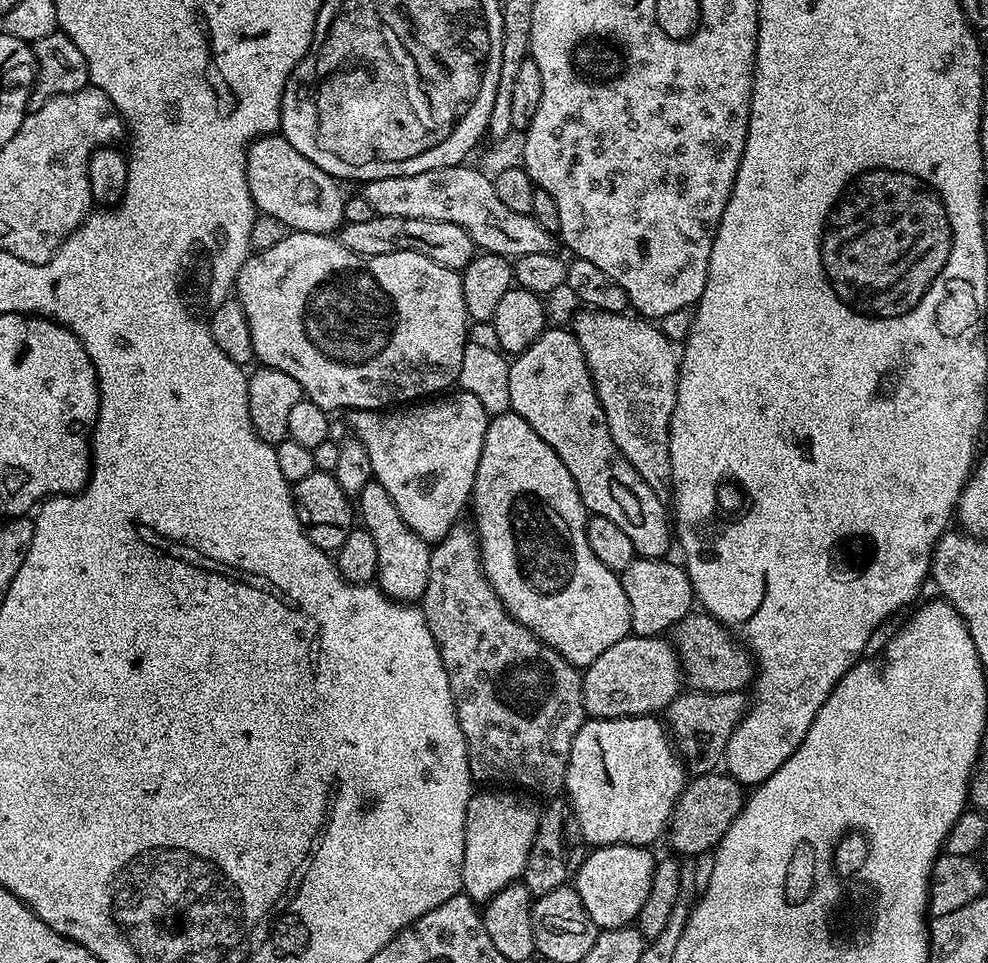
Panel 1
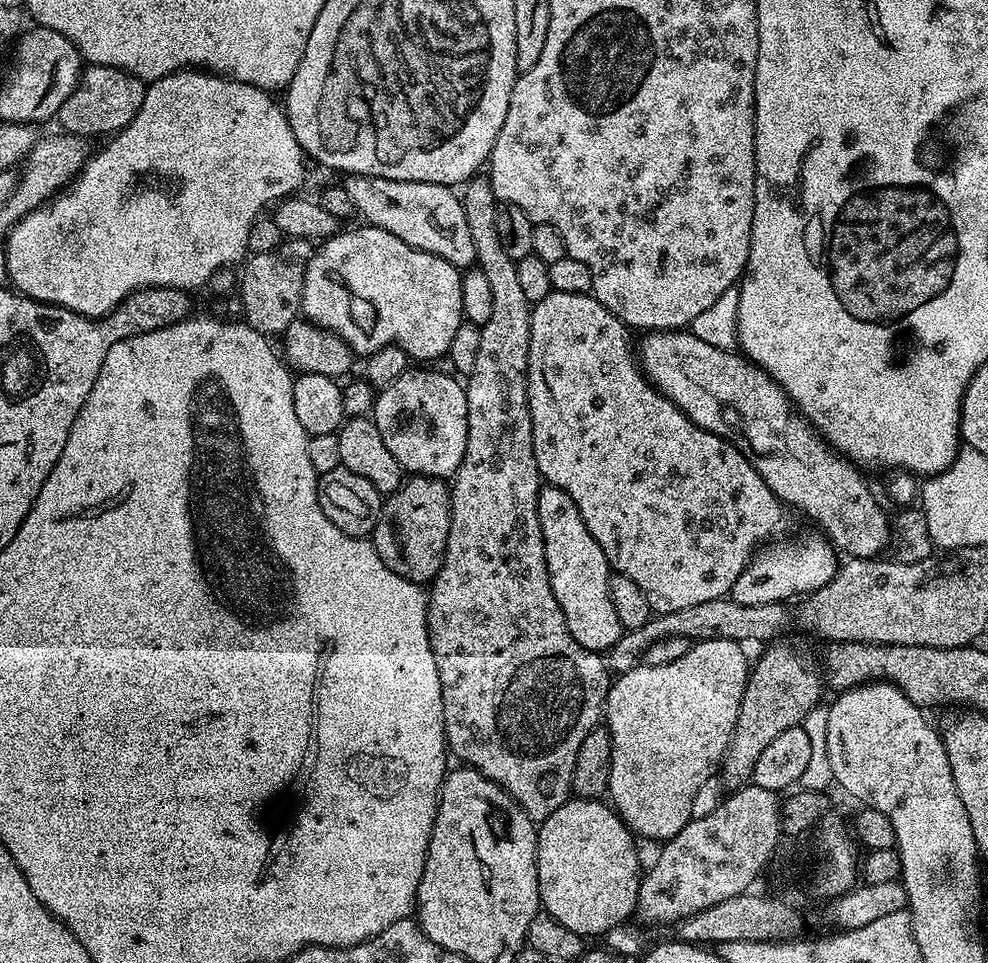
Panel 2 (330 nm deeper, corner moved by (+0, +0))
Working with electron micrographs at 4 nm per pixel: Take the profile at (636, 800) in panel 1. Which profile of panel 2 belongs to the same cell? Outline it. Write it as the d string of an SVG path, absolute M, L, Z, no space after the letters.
M697 640L689 646L682 658L678 658L674 662L666 662L666 666L650 666L640 662L628 672L619 673L611 681L606 701L606 727L612 743L608 796L616 815L628 825L637 837L645 836L648 840L667 842L674 839L682 830L682 826L686 826L689 820L693 819L692 807L695 806L696 799L699 798L700 791L704 788L704 783L711 776L715 777L719 773L720 766L724 763L724 752L728 749L728 743L732 740L734 728L738 722L738 710L742 702L742 694L746 694L750 671L750 656L748 660L748 656L743 650L745 649L734 640Z

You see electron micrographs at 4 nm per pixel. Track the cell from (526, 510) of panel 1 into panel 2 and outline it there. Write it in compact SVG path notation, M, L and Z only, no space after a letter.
M541 487L538 522L544 535L550 586L554 590L554 598L558 598L558 606L566 618L570 634L574 634L586 650L607 653L620 640L622 629L618 614L614 614L614 602L610 602L610 565L606 554L602 554L602 546L594 542L586 522L582 522L582 514L578 514L574 498L561 488Z

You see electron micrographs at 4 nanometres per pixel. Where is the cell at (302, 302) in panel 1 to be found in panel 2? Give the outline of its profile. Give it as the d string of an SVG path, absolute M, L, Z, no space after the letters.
M359 226L349 232L337 231L313 251L304 268L300 310L303 319L322 326L352 347L357 357L367 358L373 352L395 344L413 361L431 362L448 354L458 326L465 323L462 310L461 269L429 252L406 246L390 230Z

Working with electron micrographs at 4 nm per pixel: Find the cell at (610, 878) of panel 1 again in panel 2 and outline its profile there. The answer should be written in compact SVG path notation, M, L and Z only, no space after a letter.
M569 798L565 804L558 806L550 818L542 821L536 834L536 869L543 911L585 938L603 937L611 928L625 923L631 917L628 915L637 911L640 898L642 867L635 842L628 825L607 803Z

